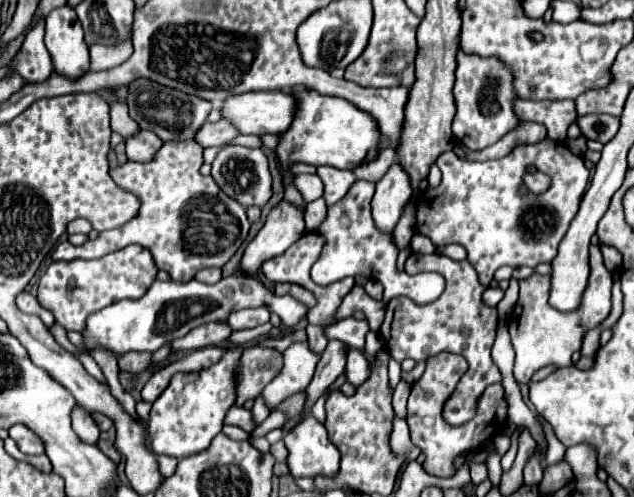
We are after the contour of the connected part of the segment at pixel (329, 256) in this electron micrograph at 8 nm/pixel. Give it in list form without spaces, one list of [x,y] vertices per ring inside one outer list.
[[[356,181],[338,203],[328,207],[326,219],[316,229],[318,235],[326,237],[326,243],[324,243],[322,255],[316,259],[312,267],[312,279],[318,285],[328,285],[344,277],[366,275],[368,279],[376,279],[384,285],[384,303],[388,303],[392,297],[398,297],[398,295],[406,295],[416,303],[436,301],[444,291],[442,275],[434,275],[434,273],[408,275],[406,271],[396,269],[398,247],[392,239],[392,233],[384,233],[384,231],[378,231],[378,227],[374,227],[372,207],[370,207],[374,187],[376,183]]]

